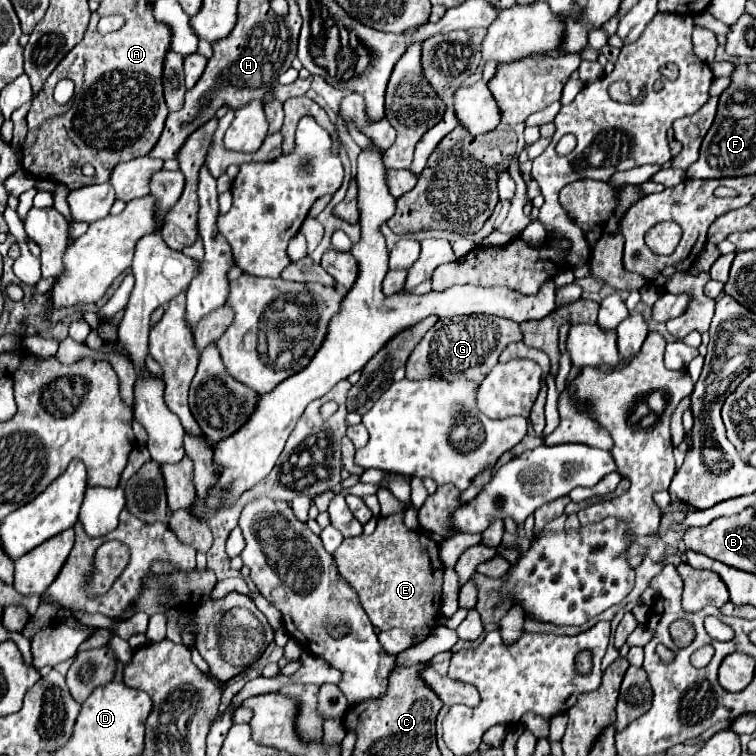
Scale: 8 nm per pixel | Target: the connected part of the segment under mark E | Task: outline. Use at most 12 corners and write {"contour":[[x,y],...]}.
{"contour":[[379,518],[333,552],[375,628],[441,608],[439,544]]}

